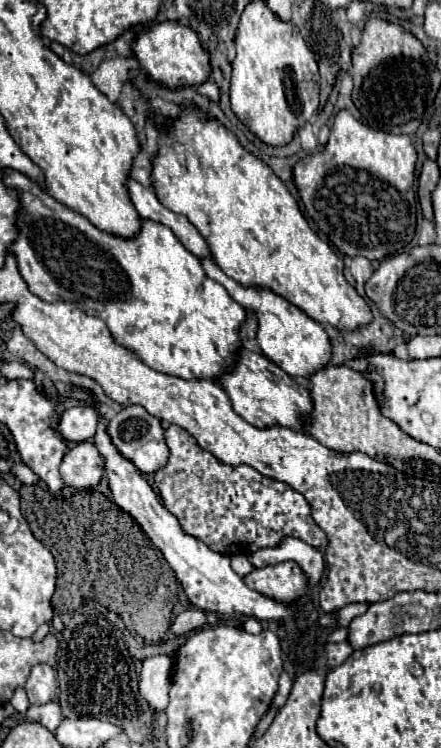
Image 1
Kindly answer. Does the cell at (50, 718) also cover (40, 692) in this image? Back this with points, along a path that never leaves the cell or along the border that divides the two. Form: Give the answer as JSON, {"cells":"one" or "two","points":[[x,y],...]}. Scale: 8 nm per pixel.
{"cells":"two","points":[[30,706],[43,706],[44,704],[53,702],[57,699]]}

